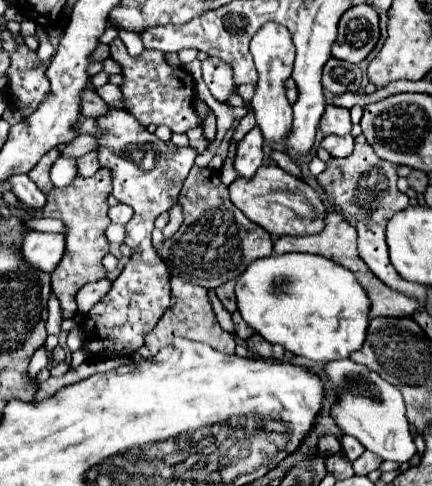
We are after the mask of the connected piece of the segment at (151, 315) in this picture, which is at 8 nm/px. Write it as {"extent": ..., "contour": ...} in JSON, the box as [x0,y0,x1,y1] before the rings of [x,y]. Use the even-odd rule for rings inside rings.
{"extent":[75,107,197,355],"contour":[[[109,107],[109,111],[97,119],[79,115],[75,131],[77,135],[93,135],[99,139],[95,151],[99,165],[111,171],[111,195],[119,203],[131,205],[135,209],[133,219],[125,225],[125,243],[133,253],[121,275],[113,281],[113,289],[87,313],[87,317],[95,323],[97,335],[101,339],[109,339],[109,355],[133,355],[143,345],[143,337],[169,309],[169,271],[151,243],[151,231],[155,219],[177,203],[179,191],[195,163],[197,151],[191,147],[177,147],[171,141],[161,141],[157,135],[141,127],[131,113],[117,107]],[[129,155],[145,157],[141,157],[141,161],[135,161],[135,157]]]}

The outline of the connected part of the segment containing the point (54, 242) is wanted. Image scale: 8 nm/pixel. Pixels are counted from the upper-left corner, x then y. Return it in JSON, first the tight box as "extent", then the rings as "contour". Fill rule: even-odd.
{"extent":[21,231,65,273],"contour":[[[29,231],[23,239],[21,253],[31,265],[51,273],[65,251],[65,235],[62,233]],[[61,251],[61,253],[59,253]]]}

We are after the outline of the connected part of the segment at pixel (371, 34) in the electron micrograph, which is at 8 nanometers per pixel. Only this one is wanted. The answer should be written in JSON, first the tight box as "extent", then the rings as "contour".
{"extent":[331,5,379,63],"contour":[[[353,5],[339,19],[339,35],[331,55],[349,63],[361,63],[379,41],[379,13],[371,5]]]}

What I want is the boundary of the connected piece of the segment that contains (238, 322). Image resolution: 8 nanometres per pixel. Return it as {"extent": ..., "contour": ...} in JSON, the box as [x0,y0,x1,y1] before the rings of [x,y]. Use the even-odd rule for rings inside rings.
{"extent":[233,311,255,339],"contour":[[[239,311],[233,313],[233,323],[235,323],[235,335],[241,337],[241,339],[249,339],[249,337],[255,333],[255,331],[243,321],[243,317],[241,317]]]}

